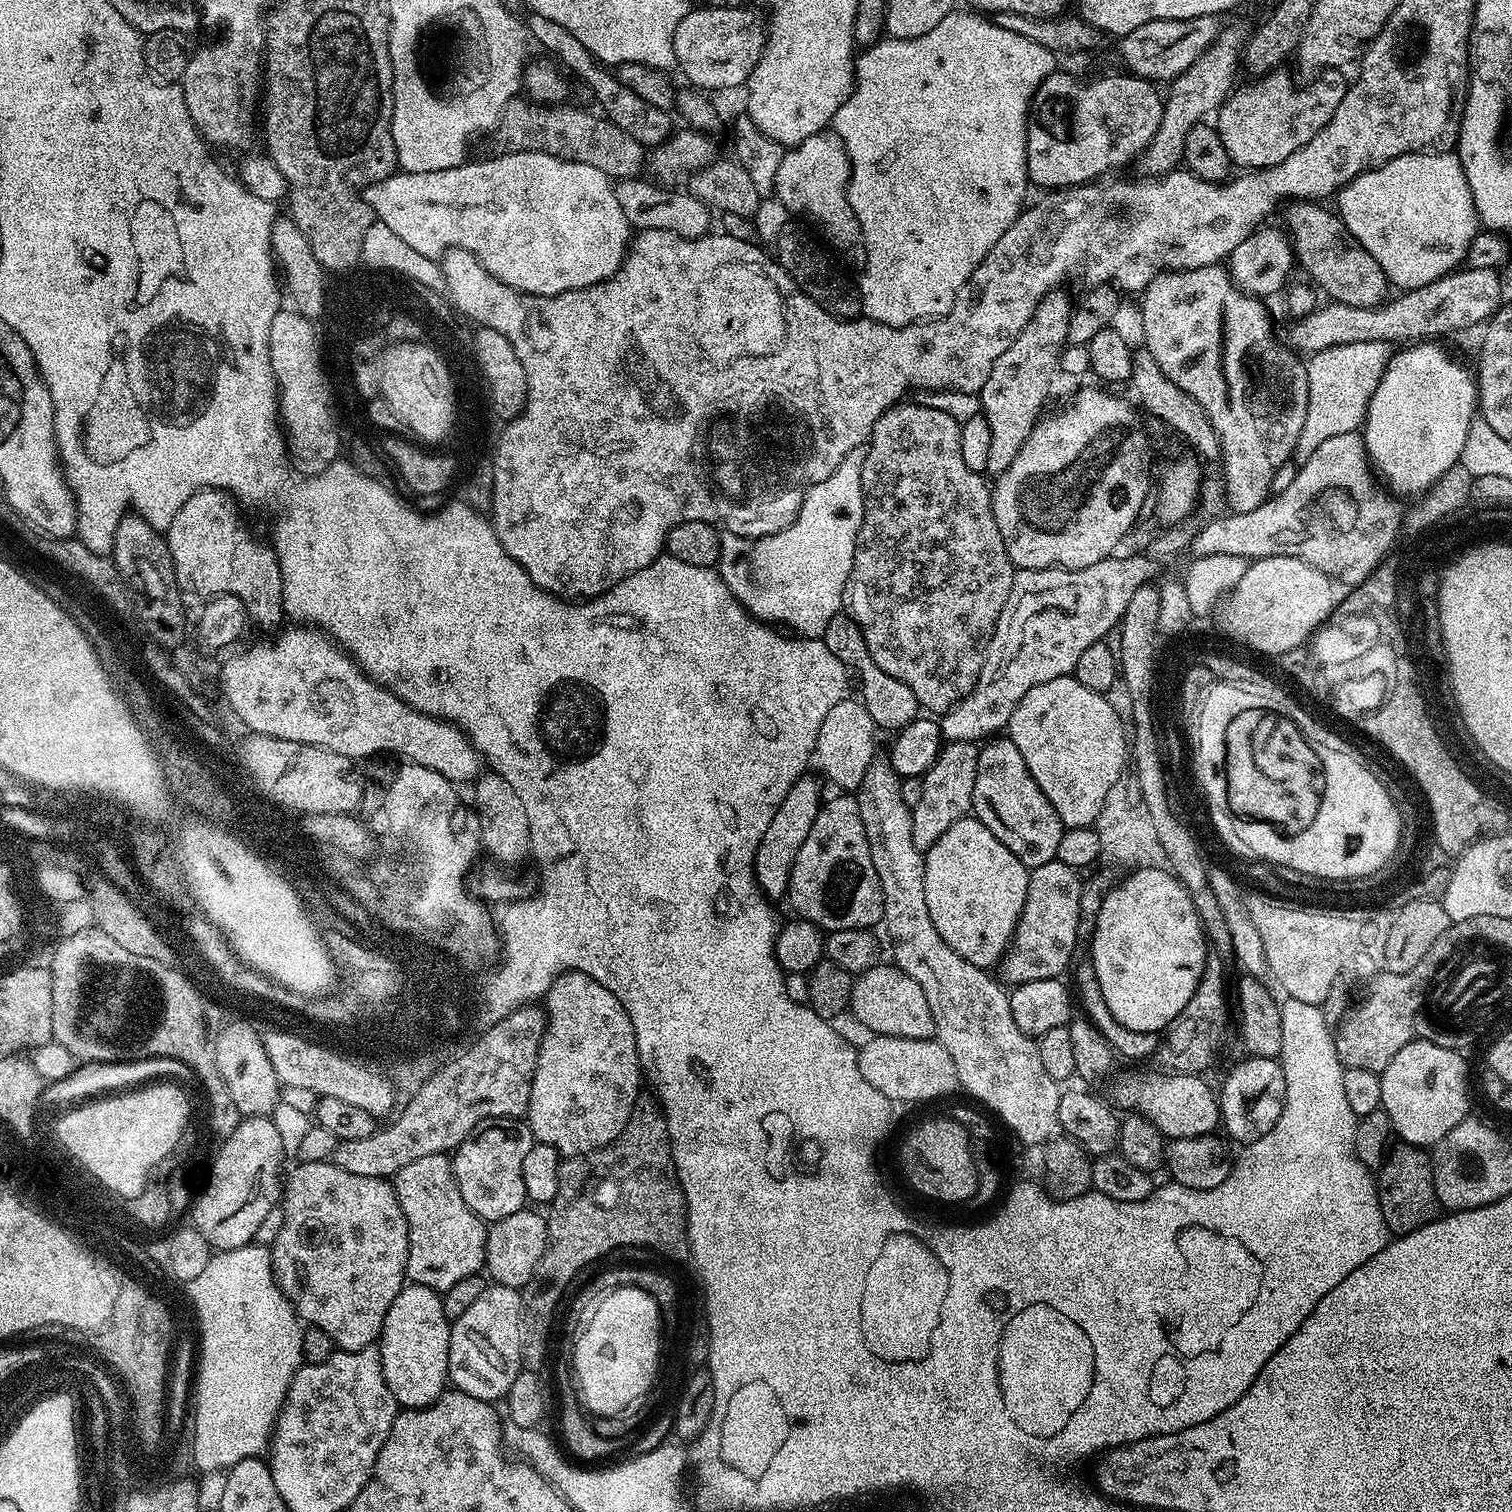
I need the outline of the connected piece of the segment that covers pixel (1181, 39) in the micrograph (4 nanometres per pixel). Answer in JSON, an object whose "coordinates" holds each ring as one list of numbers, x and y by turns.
{"coordinates":[[1215,16,1146,22,1146,26,1138,26,1138,30,1119,37,1120,56,1126,63,1136,64,1135,75,1149,82,1171,82,1211,47,1222,32,1220,22]]}

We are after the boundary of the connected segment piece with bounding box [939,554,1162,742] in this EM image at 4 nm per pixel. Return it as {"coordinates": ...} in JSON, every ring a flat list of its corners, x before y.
{"coordinates":[[1146,554,1119,556,1099,560,1094,562,1094,566,1078,570,1021,568,1013,575,1010,598,1006,598,1006,606,998,618,992,640,988,643,988,651,984,653,984,665,971,694,939,717,940,735,945,741,984,742,995,737,999,728,1000,731,1007,729,1018,702,1022,702,1030,689,1042,682,1075,673,1081,654,1089,646,1094,646,1094,642,1104,640,1107,632,1119,625,1126,610,1126,602,1130,602,1134,590,1162,572,1161,565,1154,563]]}

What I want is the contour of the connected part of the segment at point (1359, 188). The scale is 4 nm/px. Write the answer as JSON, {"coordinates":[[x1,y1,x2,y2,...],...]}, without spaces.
{"coordinates":[[1455,151,1411,152,1402,154,1382,167,1363,172,1345,188,1341,188,1334,200,1340,221,1370,250,1374,262,1382,266,1389,285,1419,286,1455,272,1468,259,1470,244,1478,231,1478,217,1470,182,1462,170,1462,162]]}

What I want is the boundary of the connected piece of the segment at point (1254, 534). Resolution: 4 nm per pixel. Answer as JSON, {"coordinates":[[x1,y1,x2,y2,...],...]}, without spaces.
{"coordinates":[[1359,431,1334,434,1334,438,1326,438,1314,454,1303,457,1294,474,1294,482,1285,491,1269,495,1249,512,1221,514,1204,522,1208,524,1201,523,1192,540,1191,555,1230,554,1243,556,1250,562,1271,556,1293,556,1322,570,1333,581,1341,580,1347,586,1361,584,1393,551,1392,543,1400,532,1400,524,1402,528,1401,501,1387,491,1379,492,1376,484,1378,480,1368,458,1363,435]]}

